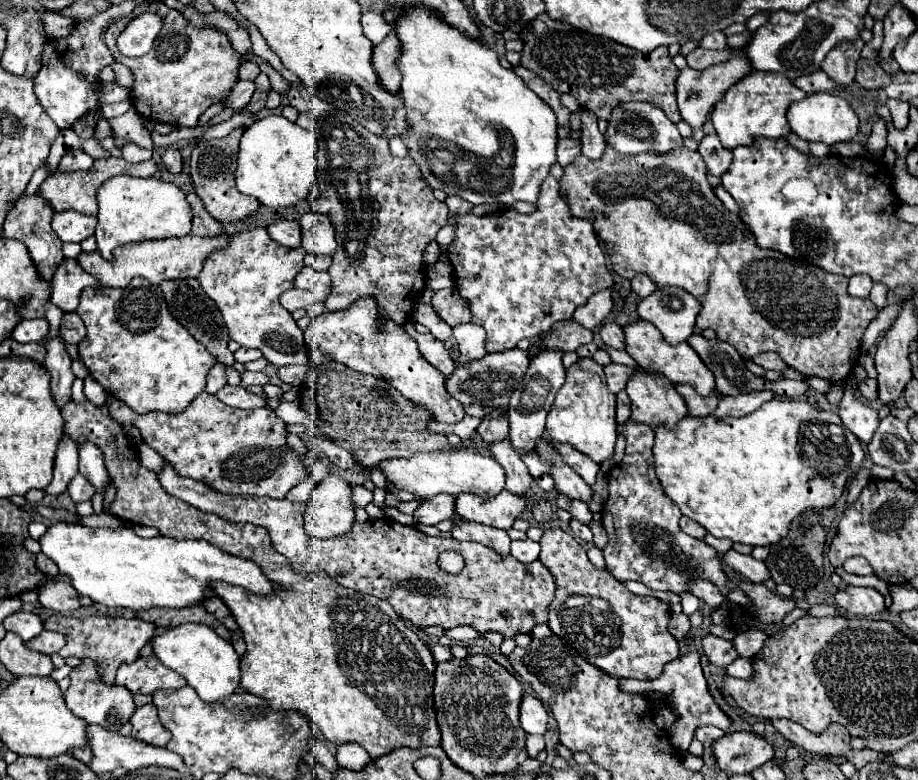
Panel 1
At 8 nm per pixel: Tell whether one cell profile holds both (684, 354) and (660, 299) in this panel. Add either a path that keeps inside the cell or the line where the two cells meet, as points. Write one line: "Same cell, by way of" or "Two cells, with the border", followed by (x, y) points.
Two cells, with the border (639, 319), (653, 323), (653, 326), (656, 326), (661, 331), (667, 344), (677, 345), (678, 343), (687, 342)

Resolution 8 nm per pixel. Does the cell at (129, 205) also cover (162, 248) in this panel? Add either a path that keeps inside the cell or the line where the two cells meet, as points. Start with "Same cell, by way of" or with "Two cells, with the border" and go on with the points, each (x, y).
Two cells, with the border (97, 248), (104, 259), (112, 260), (113, 252), (117, 248), (126, 246), (128, 243), (143, 241), (144, 239), (183, 237), (191, 232)

